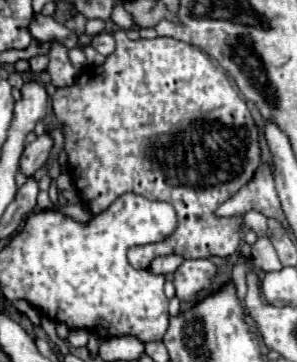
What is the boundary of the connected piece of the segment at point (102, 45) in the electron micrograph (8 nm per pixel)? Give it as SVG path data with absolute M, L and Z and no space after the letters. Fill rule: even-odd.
M103 32L103 34L99 34L99 36L95 36L95 38L93 38L91 46L93 46L93 48L97 48L99 52L103 52L103 54L107 56L107 54L111 54L111 52L115 50L115 38L113 38L111 34Z

